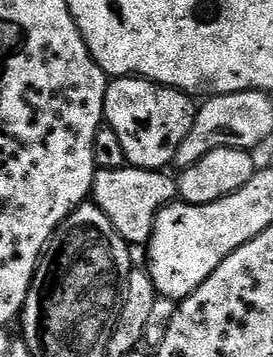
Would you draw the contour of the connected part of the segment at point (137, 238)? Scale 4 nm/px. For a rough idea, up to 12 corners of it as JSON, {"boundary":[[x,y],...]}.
{"boundary":[[100,170],[92,203],[131,246],[178,199],[165,170]]}

